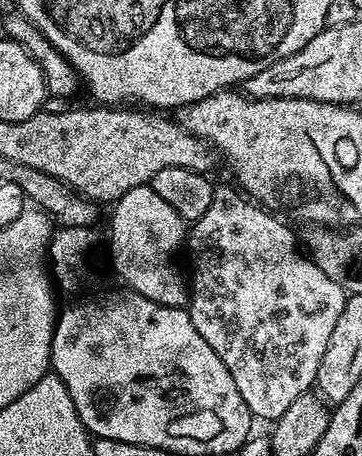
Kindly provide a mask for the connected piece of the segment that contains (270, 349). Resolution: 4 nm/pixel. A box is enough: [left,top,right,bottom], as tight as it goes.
[186,184,346,423]

